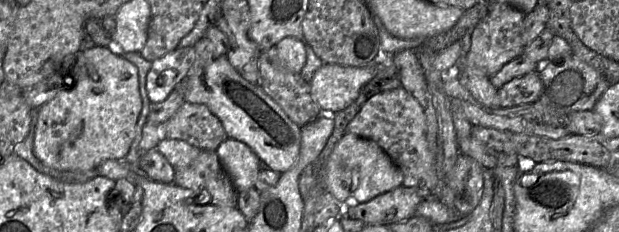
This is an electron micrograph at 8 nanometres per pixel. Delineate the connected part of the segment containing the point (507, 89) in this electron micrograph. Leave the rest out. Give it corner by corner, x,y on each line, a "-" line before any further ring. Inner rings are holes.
535,70
509,81
498,89
500,108
535,103
540,100
542,93
543,83
539,70

